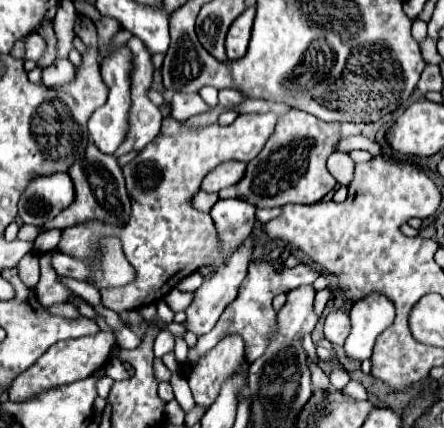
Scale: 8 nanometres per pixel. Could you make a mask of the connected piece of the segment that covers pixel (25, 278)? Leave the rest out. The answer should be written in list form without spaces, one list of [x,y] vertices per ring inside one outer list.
[[[35,250],[27,252],[19,264],[17,264],[17,270],[19,270],[19,278],[25,286],[33,288],[37,282],[39,282],[39,260],[35,260]]]

